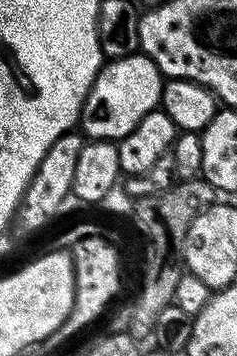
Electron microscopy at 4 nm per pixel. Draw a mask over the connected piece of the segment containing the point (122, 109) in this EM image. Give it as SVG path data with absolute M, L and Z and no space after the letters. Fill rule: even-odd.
M143 52L134 53L131 57L112 59L101 68L100 74L94 79L92 90L84 103L90 103L87 111L92 139L116 139L121 134L134 131L134 127L146 115L161 108L160 96L164 90L165 78L152 60ZM120 101L120 105L119 105Z

